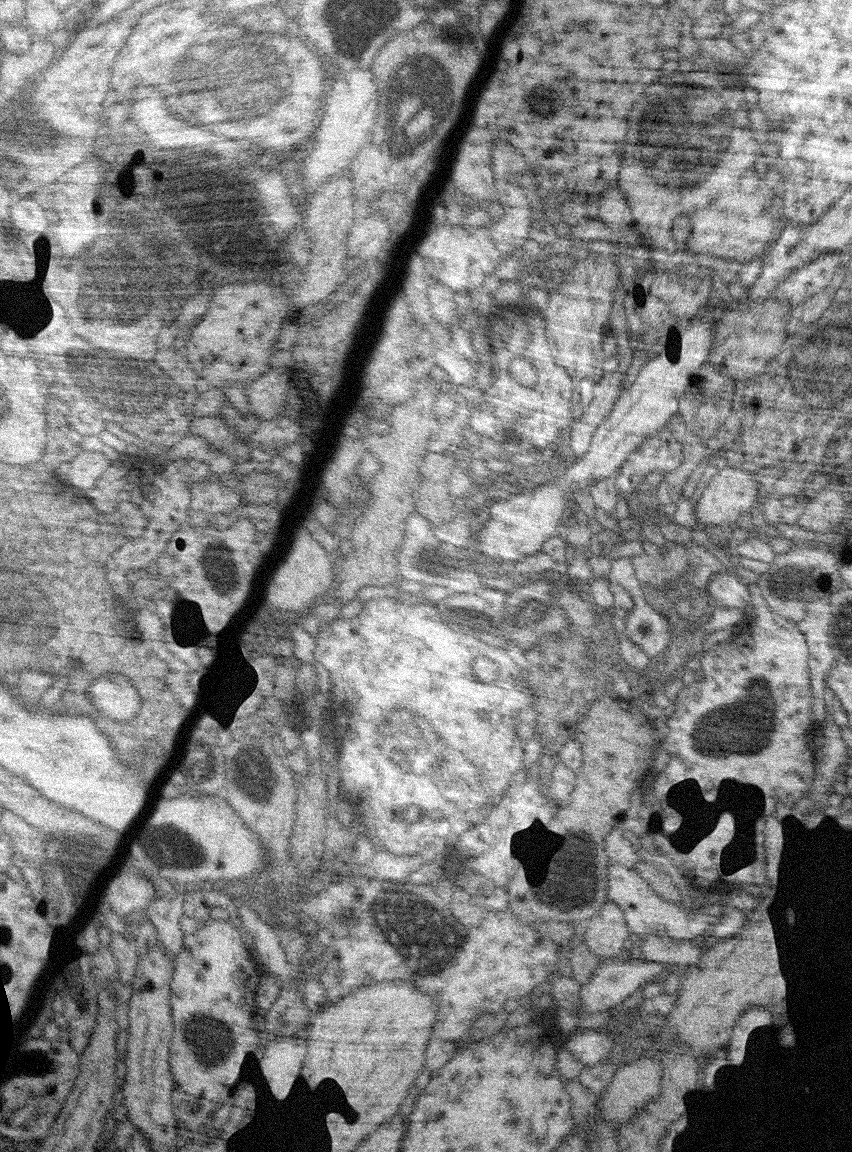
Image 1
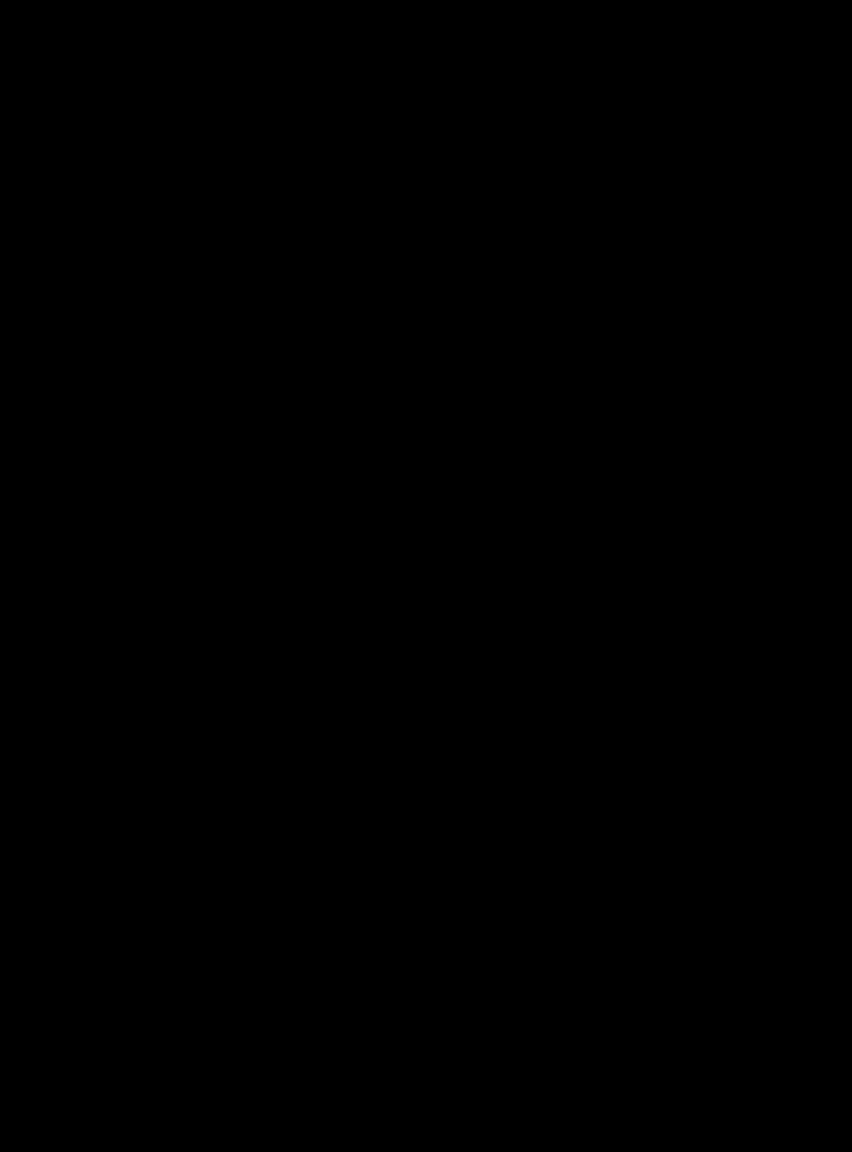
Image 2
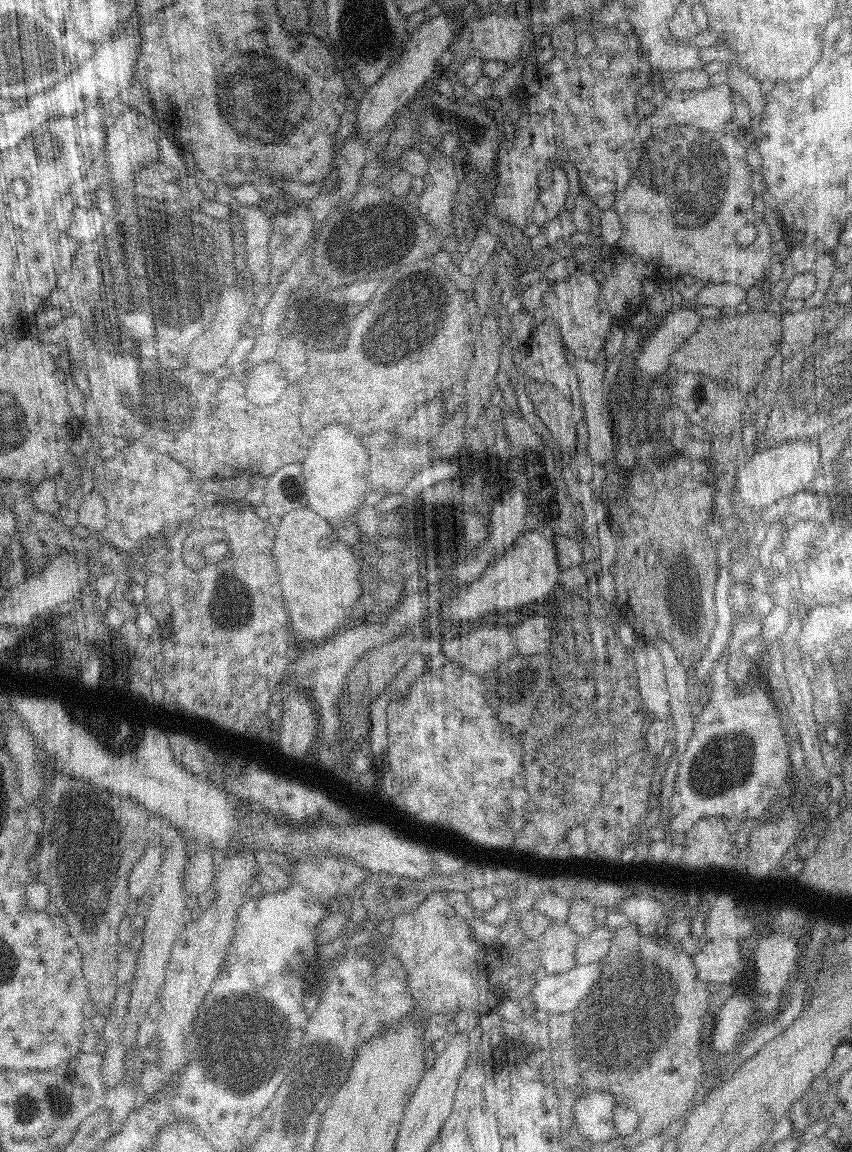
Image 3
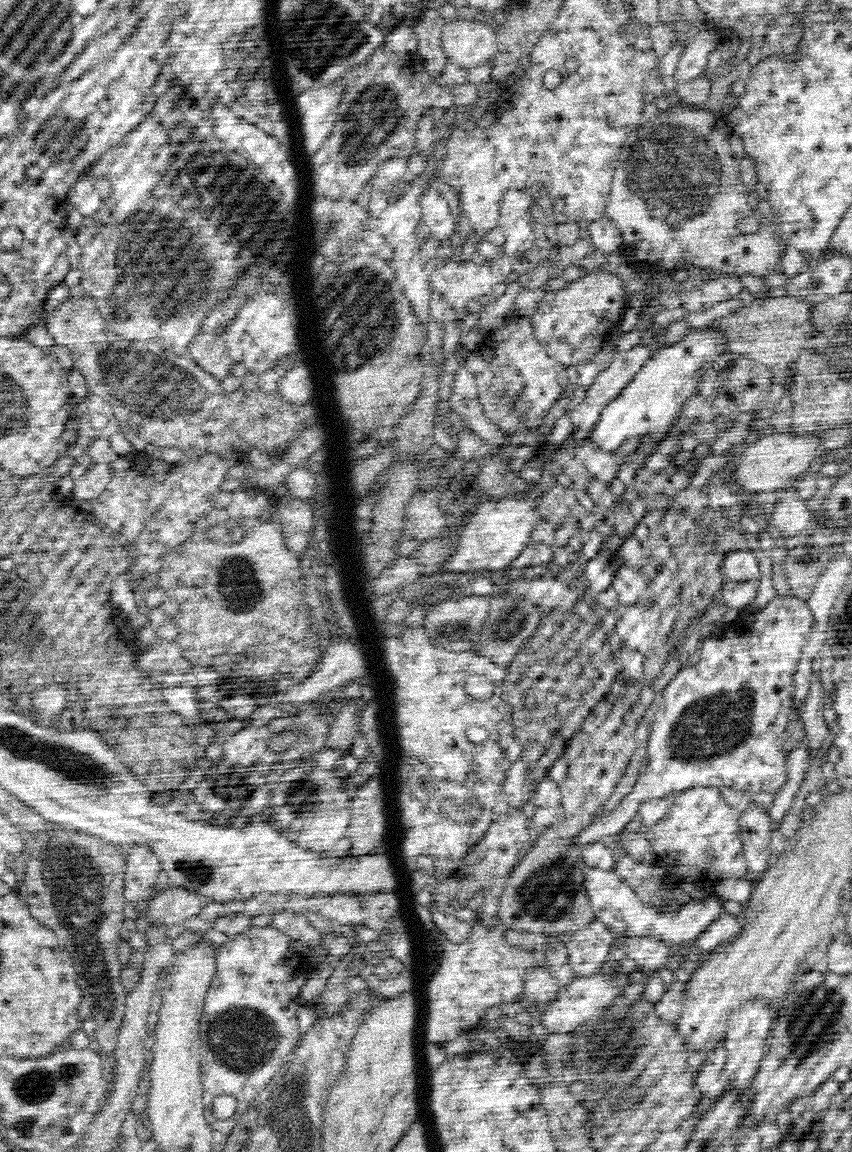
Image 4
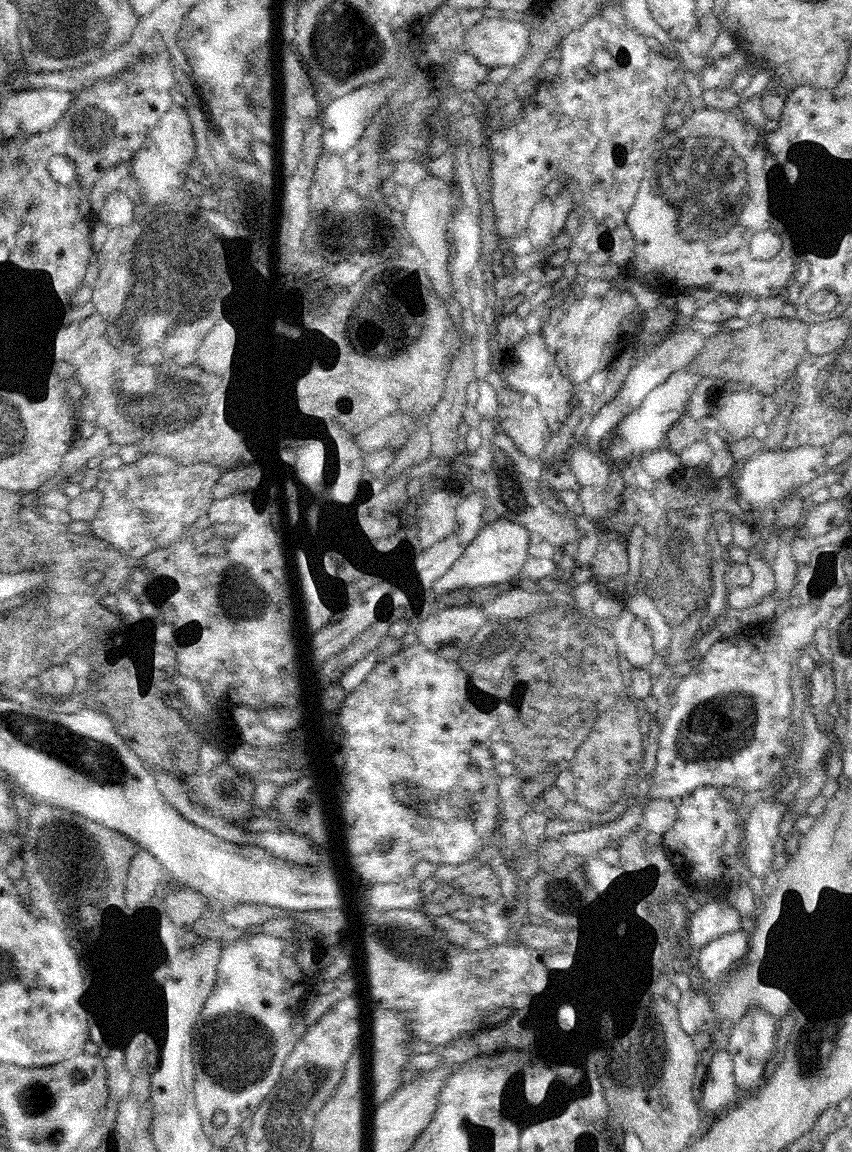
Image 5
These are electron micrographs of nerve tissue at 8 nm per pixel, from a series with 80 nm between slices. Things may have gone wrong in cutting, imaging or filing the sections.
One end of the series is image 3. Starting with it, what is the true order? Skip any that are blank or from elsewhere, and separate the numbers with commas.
3, 5, 4, 1

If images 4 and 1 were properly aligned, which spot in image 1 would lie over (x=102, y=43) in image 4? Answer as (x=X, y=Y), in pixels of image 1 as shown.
(x=35, y=82)

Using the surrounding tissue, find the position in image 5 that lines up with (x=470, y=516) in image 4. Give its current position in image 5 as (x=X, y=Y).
(x=477, y=525)

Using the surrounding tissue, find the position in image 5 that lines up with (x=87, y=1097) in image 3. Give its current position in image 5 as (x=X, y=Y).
(x=100, y=1094)

